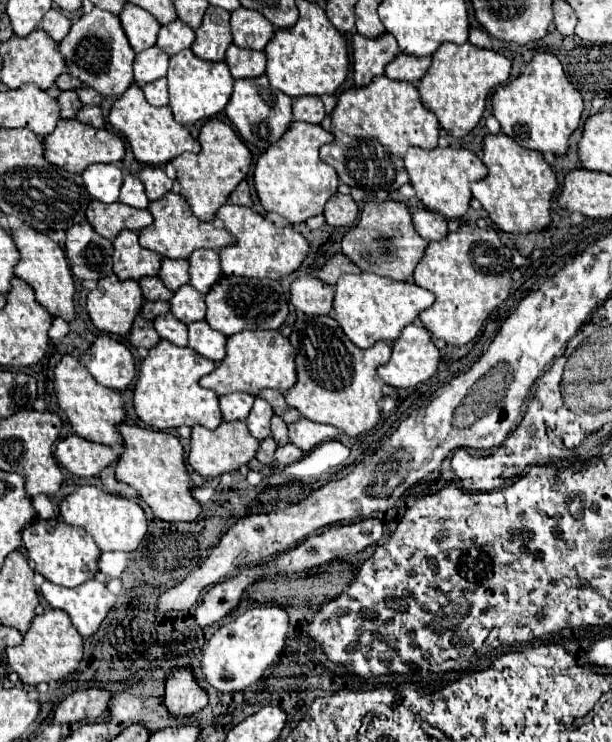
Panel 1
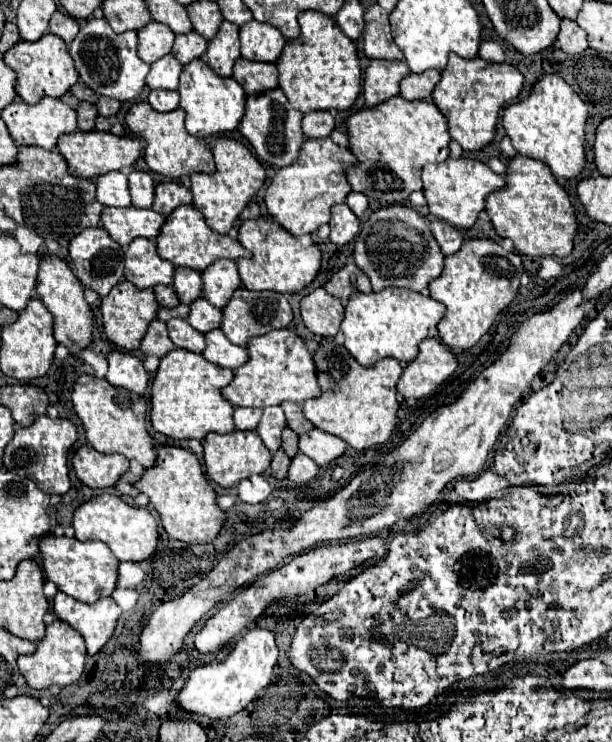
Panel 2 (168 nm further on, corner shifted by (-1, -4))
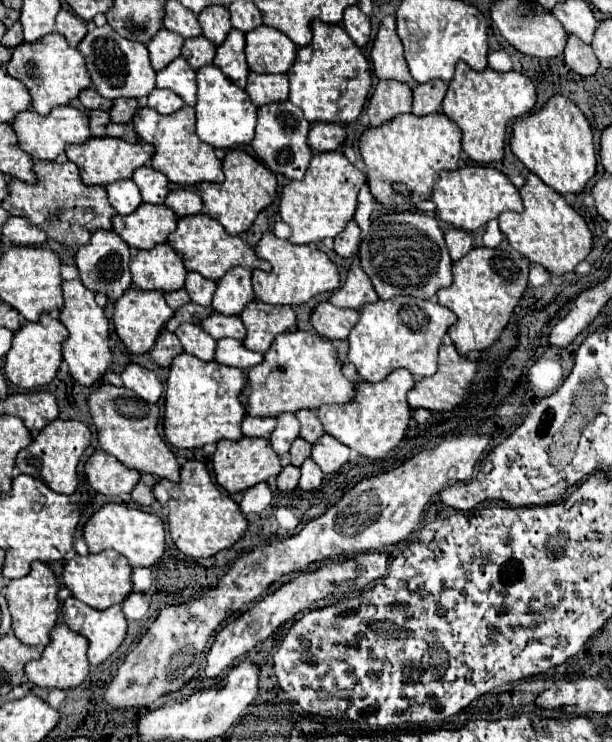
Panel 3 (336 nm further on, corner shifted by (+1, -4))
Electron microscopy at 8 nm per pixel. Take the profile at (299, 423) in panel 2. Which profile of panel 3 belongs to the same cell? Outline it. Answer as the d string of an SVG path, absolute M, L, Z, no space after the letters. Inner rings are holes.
M299 411L295 415L301 421L301 439L305 439L313 445L313 443L317 443L317 439L321 439L325 435L325 429L323 429L321 421L317 419L315 411Z

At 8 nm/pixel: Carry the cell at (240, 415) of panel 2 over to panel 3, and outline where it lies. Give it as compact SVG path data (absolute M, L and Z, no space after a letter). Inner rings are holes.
M245 417L243 419L243 435L247 437L269 437L273 433L273 427L277 427L277 421L273 417Z

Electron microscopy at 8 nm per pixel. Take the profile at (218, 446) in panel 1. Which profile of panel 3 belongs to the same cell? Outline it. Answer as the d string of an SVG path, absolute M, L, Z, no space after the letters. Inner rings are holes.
M243 437L239 441L219 441L217 451L213 455L213 467L217 483L229 493L241 493L257 483L267 483L271 477L281 473L279 455L273 451L267 439L261 437Z

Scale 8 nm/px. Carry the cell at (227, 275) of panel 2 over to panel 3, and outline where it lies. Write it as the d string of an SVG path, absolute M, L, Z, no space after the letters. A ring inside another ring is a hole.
M233 267L217 283L217 291L213 295L213 309L217 313L239 317L241 309L245 309L245 305L249 305L249 301L255 301L251 277L253 277L251 269Z

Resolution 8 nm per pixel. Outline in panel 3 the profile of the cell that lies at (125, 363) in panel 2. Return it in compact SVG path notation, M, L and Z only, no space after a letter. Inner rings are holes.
M127 365L127 369L121 373L123 383L127 389L135 391L141 399L149 401L149 403L157 403L163 395L163 385L157 379L157 375L145 367L139 365Z

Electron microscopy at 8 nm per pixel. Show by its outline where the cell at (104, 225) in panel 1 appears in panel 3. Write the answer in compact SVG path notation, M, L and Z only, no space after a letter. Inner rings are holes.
M143 203L131 215L117 215L113 219L113 231L133 249L153 249L159 243L167 243L177 219L167 205Z

